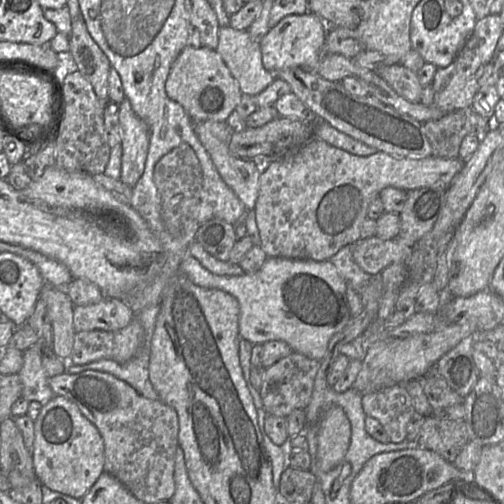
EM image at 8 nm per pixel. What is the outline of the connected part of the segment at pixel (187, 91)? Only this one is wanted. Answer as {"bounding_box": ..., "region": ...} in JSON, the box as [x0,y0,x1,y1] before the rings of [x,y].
{"bounding_box":[165,45,243,123],"region":[[[190,45],[172,63],[165,90],[172,100],[184,108],[193,123],[207,120],[226,121],[243,95],[237,80],[215,49]]]}

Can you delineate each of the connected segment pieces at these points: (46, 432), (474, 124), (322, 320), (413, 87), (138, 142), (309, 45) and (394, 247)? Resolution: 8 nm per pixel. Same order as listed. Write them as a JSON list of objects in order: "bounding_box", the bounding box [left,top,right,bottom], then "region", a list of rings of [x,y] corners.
[{"bounding_box":[32,396,105,499],"region":[[[54,396],[43,405],[34,420],[35,440],[32,452],[36,478],[53,491],[82,499],[105,472],[103,438],[78,406],[65,397]]]},{"bounding_box":[422,85,499,159],"region":[[[495,85],[484,86],[474,96],[471,107],[447,113],[439,120],[423,122],[422,128],[432,147],[433,156],[445,159],[458,158],[461,142],[466,135],[470,133],[477,133],[479,137],[485,135],[488,129],[487,118],[493,117],[495,106],[499,100]]]},{"bounding_box":[179,251,352,360],"region":[[[186,251],[181,257],[179,271],[200,287],[222,290],[236,298],[240,309],[240,337],[253,345],[282,340],[292,351],[320,360],[331,337],[352,318],[347,284],[329,260],[273,257],[268,258],[256,272],[221,276],[206,270]]]},{"bounding_box":[377,65,423,103],"region":[[[388,65],[378,68],[377,73],[398,95],[412,103],[420,102],[423,86],[415,72],[402,65]]]},{"bounding_box":[119,98,151,188],"region":[[[127,98],[119,104],[119,124],[122,145],[119,180],[134,188],[145,169],[151,134],[148,125],[134,112]]]},{"bounding_box":[260,15,327,73],"region":[[[289,15],[282,18],[260,40],[263,66],[271,73],[284,68],[300,68],[313,72],[324,53],[327,24],[317,15]]]},{"bounding_box":[350,236,412,275],"region":[[[376,236],[359,239],[350,245],[355,263],[371,275],[380,274],[393,263],[405,262],[412,249],[412,246],[401,244],[397,239],[384,240]]]}]

